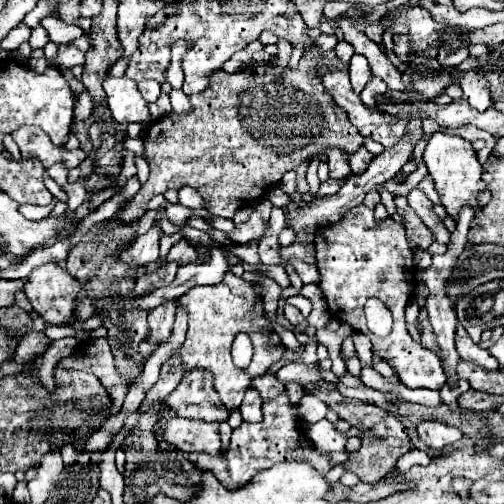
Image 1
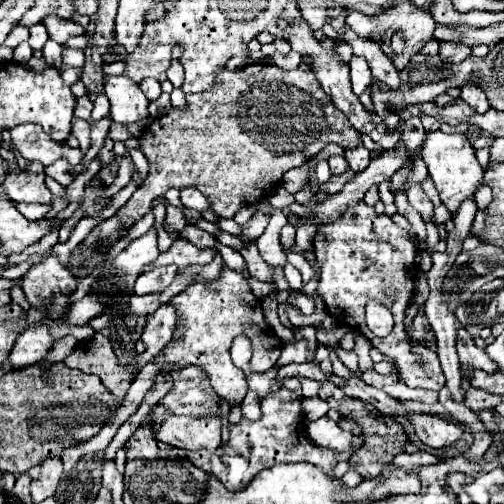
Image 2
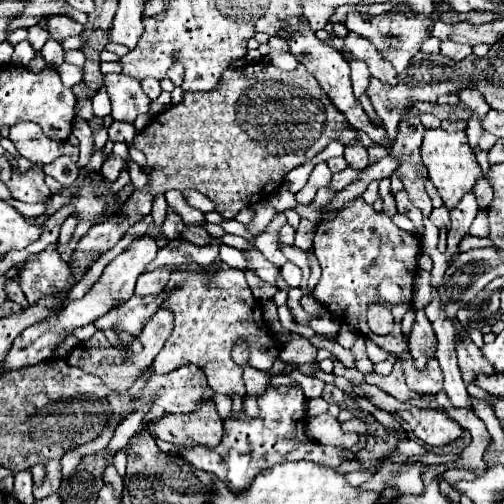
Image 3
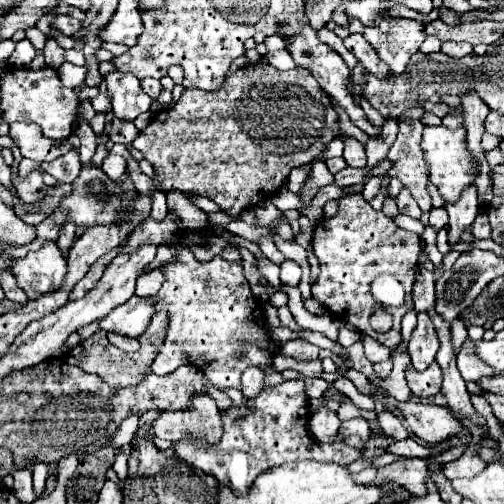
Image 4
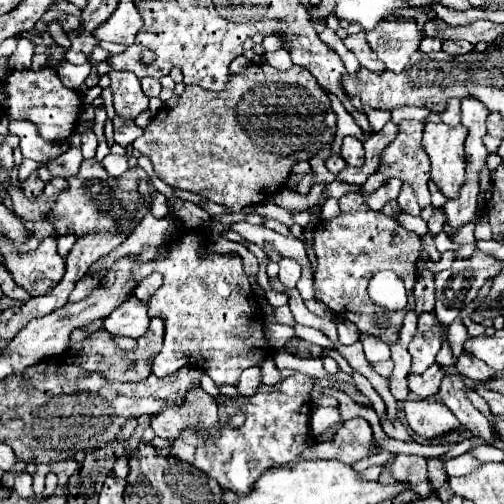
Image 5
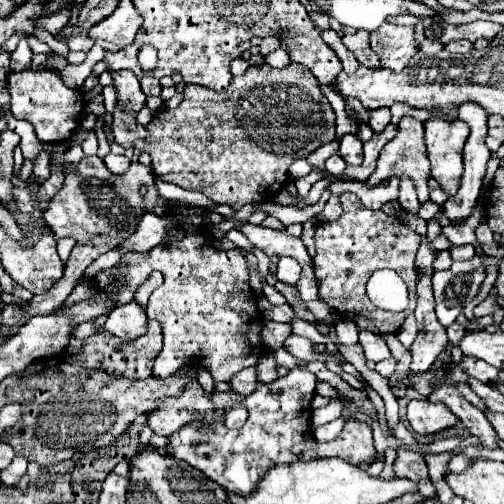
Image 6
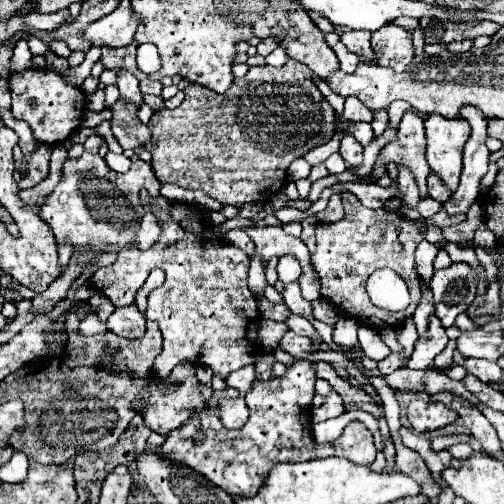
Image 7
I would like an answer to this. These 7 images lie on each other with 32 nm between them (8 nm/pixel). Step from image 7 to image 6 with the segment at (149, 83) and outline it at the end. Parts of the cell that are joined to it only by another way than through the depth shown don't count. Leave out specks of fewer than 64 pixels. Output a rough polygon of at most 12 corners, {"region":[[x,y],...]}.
{"region":[[156,78],[140,80],[146,96],[160,96],[160,82]]}

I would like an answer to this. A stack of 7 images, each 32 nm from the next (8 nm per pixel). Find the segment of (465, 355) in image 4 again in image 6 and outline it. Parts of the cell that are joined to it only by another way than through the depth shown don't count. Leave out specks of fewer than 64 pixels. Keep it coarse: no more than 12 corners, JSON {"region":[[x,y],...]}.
{"region":[[464,356],[460,366],[484,384],[500,380],[500,370],[484,360]]}

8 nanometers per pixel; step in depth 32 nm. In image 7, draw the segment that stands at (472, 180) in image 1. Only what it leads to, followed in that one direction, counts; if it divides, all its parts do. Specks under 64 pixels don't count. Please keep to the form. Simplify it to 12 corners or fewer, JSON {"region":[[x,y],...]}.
{"region":[[426,118],[426,160],[454,192],[472,128],[464,118]]}

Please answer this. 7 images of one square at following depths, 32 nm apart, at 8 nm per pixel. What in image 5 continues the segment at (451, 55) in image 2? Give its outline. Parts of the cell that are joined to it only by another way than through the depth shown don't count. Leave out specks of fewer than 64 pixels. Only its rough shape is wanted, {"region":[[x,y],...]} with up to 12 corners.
{"region":[[446,42],[448,54],[466,54],[474,46],[468,42]]}

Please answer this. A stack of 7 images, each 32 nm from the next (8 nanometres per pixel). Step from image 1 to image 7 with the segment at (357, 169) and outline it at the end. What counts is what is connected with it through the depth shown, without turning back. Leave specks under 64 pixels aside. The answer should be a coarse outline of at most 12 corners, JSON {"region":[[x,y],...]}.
{"region":[[344,136],[340,156],[348,166],[362,164],[362,146],[354,136]]}

